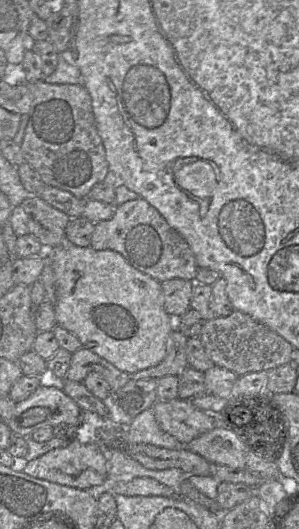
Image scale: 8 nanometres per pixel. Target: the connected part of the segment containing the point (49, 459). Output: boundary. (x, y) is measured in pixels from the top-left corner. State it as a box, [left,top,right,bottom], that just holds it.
[18,438,107,490]

